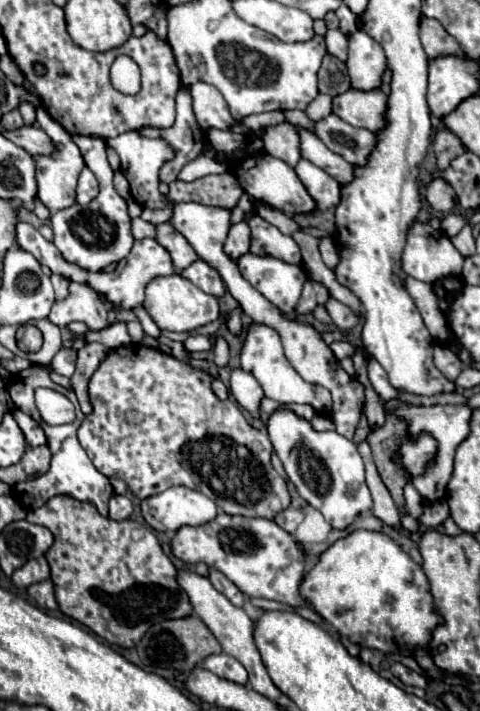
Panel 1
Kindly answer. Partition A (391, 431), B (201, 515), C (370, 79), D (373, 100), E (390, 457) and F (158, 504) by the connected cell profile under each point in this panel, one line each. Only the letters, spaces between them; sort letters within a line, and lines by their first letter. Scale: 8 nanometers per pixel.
A E
B F
C
D

